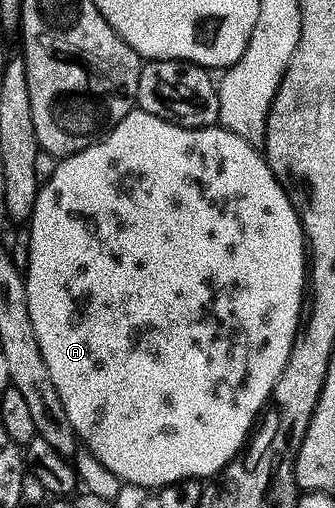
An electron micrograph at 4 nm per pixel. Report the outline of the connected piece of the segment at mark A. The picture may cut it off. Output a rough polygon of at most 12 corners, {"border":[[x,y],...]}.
{"border":[[135,111],[59,160],[28,311],[79,442],[214,479],[308,242],[265,156]]}

